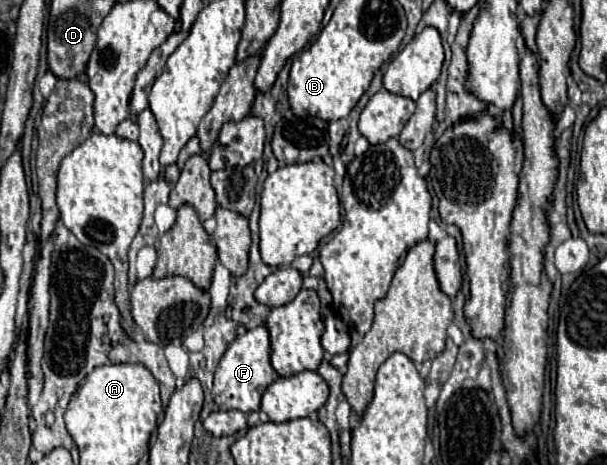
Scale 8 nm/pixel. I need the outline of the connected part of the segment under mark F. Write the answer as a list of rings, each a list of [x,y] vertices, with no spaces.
[[[254,327],[246,331],[244,335],[236,337],[234,343],[226,349],[222,355],[218,369],[214,373],[214,389],[212,397],[218,409],[238,409],[242,413],[258,411],[262,393],[268,385],[272,385],[278,379],[278,373],[270,365],[270,341],[268,341],[268,329],[266,327]]]

